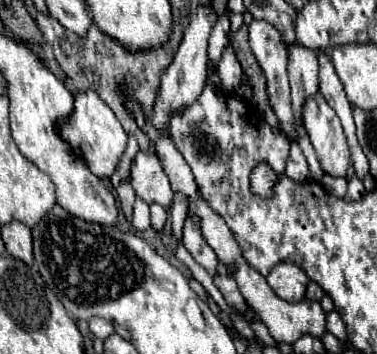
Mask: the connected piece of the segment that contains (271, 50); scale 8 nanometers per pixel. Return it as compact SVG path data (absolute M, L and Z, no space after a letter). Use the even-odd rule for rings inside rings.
M253 19L253 23L249 25L249 45L251 45L251 51L257 59L263 75L267 77L267 93L269 93L269 101L273 105L273 111L277 113L277 117L283 125L283 131L295 139L295 123L293 123L293 111L291 111L291 99L289 99L289 81L287 81L289 51L285 51L285 43L281 43L281 33L271 23Z

